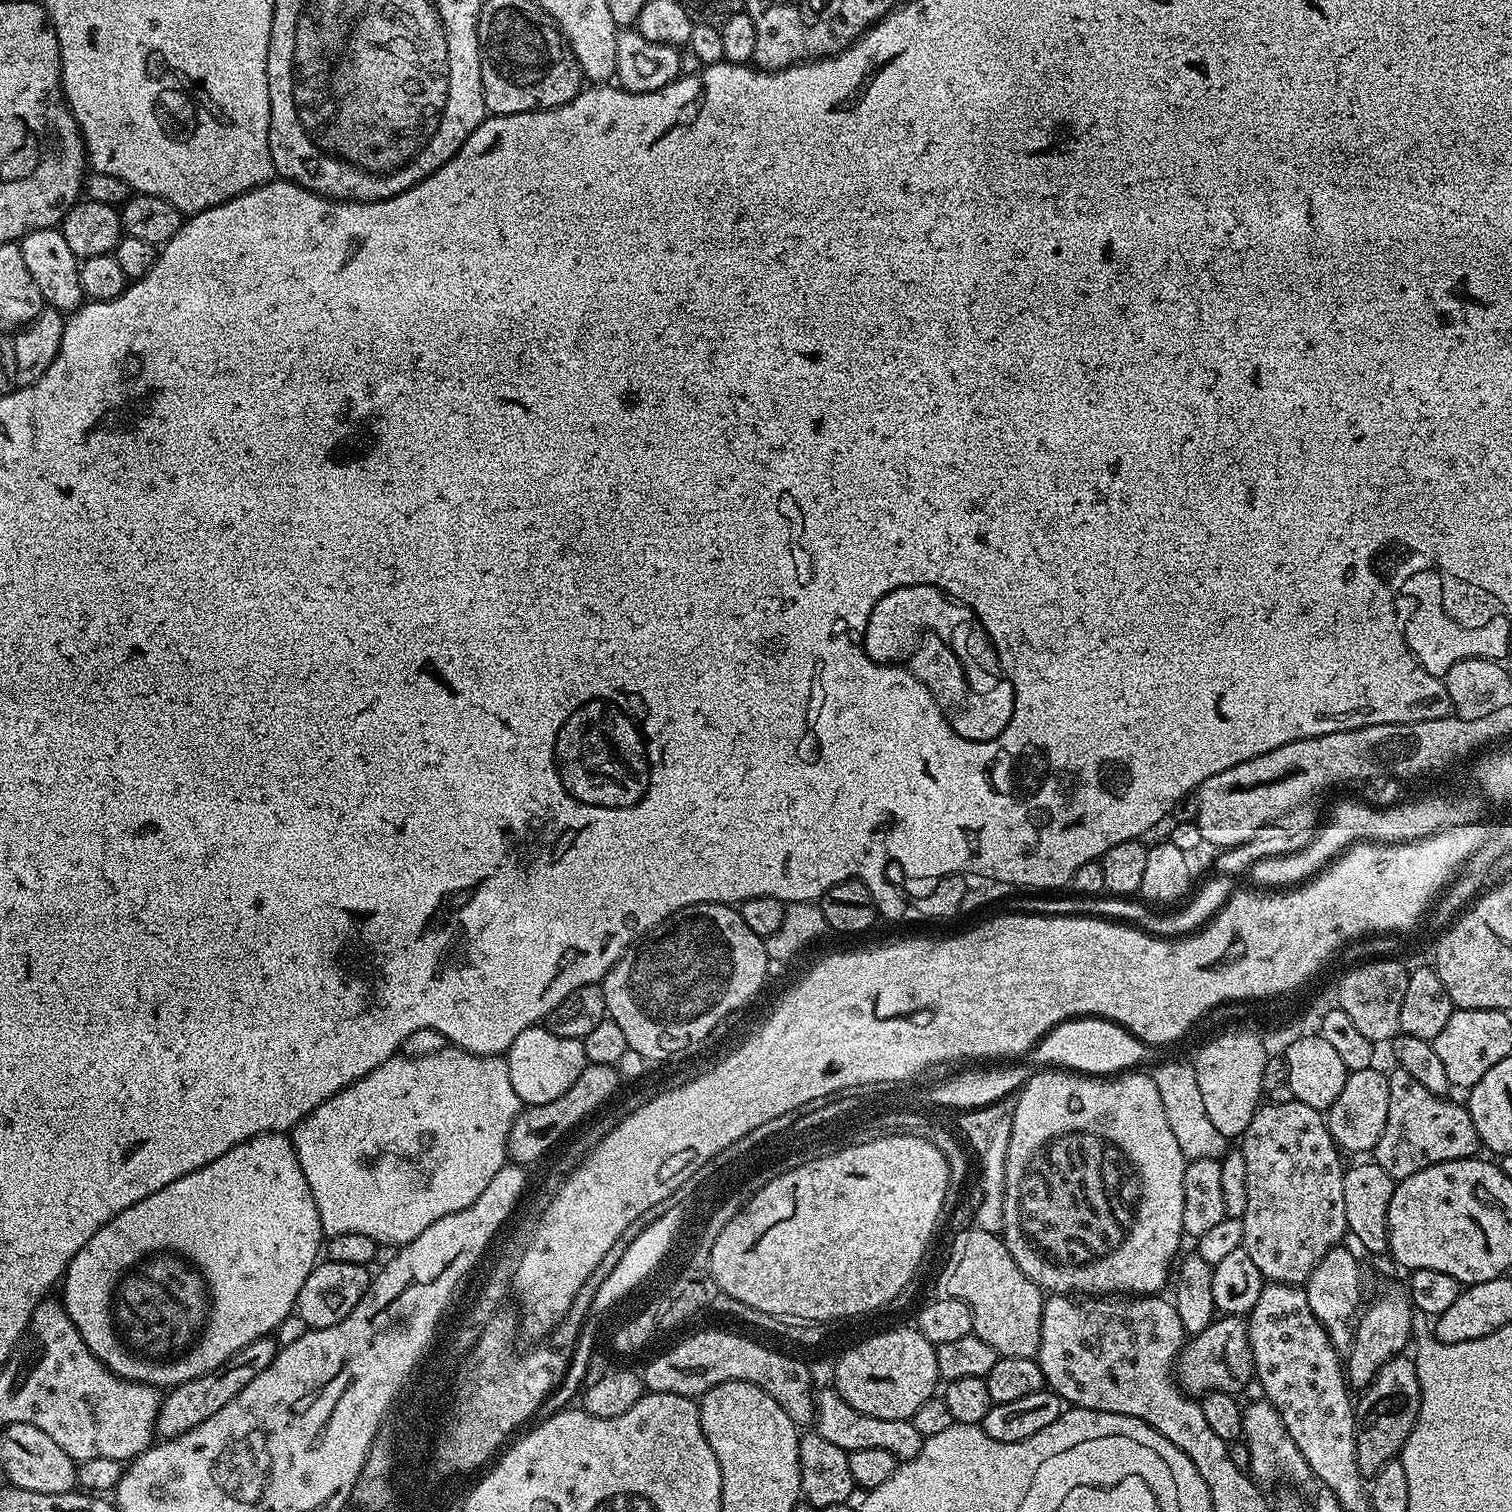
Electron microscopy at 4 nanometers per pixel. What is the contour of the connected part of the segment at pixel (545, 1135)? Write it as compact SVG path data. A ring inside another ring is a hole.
M587 1063L578 1074L578 1082L562 1094L562 1098L554 1098L554 1102L545 1104L529 1104L521 1107L520 1112L512 1120L508 1134L508 1160L521 1166L529 1166L535 1160L540 1160L571 1128L587 1121L596 1114L604 1104L611 1099L616 1089L622 1084L617 1069L611 1064ZM588 1116L588 1117L587 1117Z

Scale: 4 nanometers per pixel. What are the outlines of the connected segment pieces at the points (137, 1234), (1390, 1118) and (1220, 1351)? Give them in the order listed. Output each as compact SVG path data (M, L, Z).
M264 1132L226 1150L222 1158L214 1158L214 1162L178 1178L178 1182L170 1182L170 1186L154 1190L154 1194L142 1198L142 1202L134 1202L134 1206L122 1210L122 1214L110 1218L110 1222L103 1224L94 1234L94 1238L90 1238L90 1242L86 1242L86 1246L82 1246L78 1254L74 1254L67 1270L64 1271L62 1303L82 1342L109 1372L121 1376L124 1380L149 1384L157 1390L177 1388L182 1382L190 1382L194 1378L206 1375L207 1372L213 1372L231 1356L238 1354L238 1350L250 1346L250 1342L271 1337L276 1327L285 1318L293 1315L296 1299L302 1290L302 1282L310 1278L313 1268L316 1267L316 1255L319 1252L321 1255L324 1239L318 1212L310 1188L306 1186L306 1180L298 1166L291 1139L283 1132Z
M1389 1071L1387 1077L1390 1110L1386 1110L1386 1126L1374 1149L1374 1163L1382 1166L1393 1181L1405 1180L1410 1174L1418 1174L1418 1170L1442 1162L1467 1160L1481 1151L1478 1130L1474 1130L1474 1122L1463 1103L1455 1104L1452 1098L1430 1094L1426 1086L1418 1086L1405 1072Z
M1221 1315L1213 1319L1206 1330L1185 1339L1180 1355L1176 1358L1174 1375L1180 1388L1193 1398L1202 1398L1207 1392L1240 1394L1254 1380L1247 1319L1242 1316Z

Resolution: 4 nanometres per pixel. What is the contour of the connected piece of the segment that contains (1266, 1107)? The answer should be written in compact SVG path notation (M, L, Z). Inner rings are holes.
M1293 1099L1290 1102L1282 1102L1281 1104L1261 1103L1260 1107L1256 1109L1254 1118L1250 1118L1250 1126L1246 1126L1243 1137L1239 1141L1238 1150L1246 1162L1246 1210L1242 1217L1244 1221L1244 1243L1242 1246L1246 1250L1246 1254L1250 1254L1250 1259L1253 1260L1254 1266L1258 1266L1258 1270L1264 1275L1265 1281L1273 1284L1303 1286L1307 1284L1314 1266L1318 1266L1318 1262L1322 1262L1322 1258L1326 1253L1331 1248L1337 1247L1343 1241L1340 1239L1346 1236L1348 1232L1346 1194L1344 1193L1346 1164L1340 1161L1342 1153L1332 1140L1325 1113L1314 1106L1306 1106L1306 1102L1298 1102Z

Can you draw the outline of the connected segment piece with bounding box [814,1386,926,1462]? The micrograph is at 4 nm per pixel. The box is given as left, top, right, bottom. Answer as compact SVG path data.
M828 1386L815 1393L816 1415L814 1417L814 1431L816 1435L826 1438L826 1442L834 1442L844 1452L854 1450L890 1450L897 1461L913 1460L922 1450L926 1439L918 1430L914 1430L911 1420L887 1420L874 1418L854 1410L846 1398L836 1393L835 1387Z

